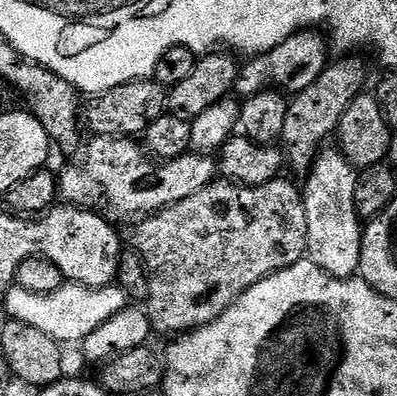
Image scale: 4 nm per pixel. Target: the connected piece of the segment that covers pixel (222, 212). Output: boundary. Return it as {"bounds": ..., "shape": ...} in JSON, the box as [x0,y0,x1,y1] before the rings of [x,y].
{"bounds":[132,176,307,336],"shape":[[[286,176],[276,177],[268,184],[260,184],[259,186],[239,186],[237,182],[215,180],[200,192],[196,192],[196,196],[188,196],[188,200],[180,200],[174,206],[166,206],[162,210],[143,217],[139,222],[142,223],[134,230],[134,242],[132,242],[132,246],[144,260],[146,272],[150,276],[148,280],[150,294],[146,297],[144,309],[150,316],[151,327],[157,333],[159,330],[162,334],[174,334],[170,336],[181,336],[194,330],[197,326],[208,325],[212,320],[216,320],[216,316],[223,314],[248,288],[252,288],[256,283],[264,280],[270,274],[275,274],[292,264],[303,261],[304,255],[307,253],[306,203],[304,201],[304,194],[299,187],[297,190],[286,179]]]}

